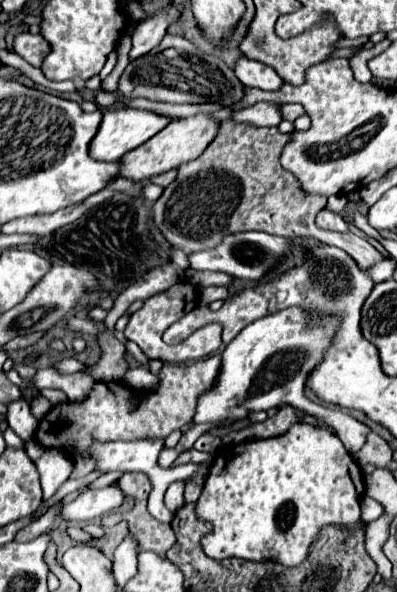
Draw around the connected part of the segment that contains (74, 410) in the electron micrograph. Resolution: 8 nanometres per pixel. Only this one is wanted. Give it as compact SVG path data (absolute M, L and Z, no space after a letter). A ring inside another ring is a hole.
M212 355L208 359L200 359L194 363L186 363L186 365L176 365L176 363L164 363L164 367L158 371L158 385L152 387L146 393L134 393L132 387L128 387L124 381L96 381L88 393L86 399L82 401L66 401L66 403L58 403L54 405L40 421L34 433L34 439L40 447L44 449L60 449L64 451L70 459L72 459L72 475L70 479L78 479L84 477L88 473L92 473L96 469L96 459L90 455L84 455L90 445L94 441L106 443L106 441L132 441L132 439L140 439L140 437L168 437L172 431L182 429L186 423L192 421L194 413L196 413L196 403L198 397L202 393L206 393L208 389L212 389L212 385L216 383L216 377L220 373L220 365L222 365L222 355Z

